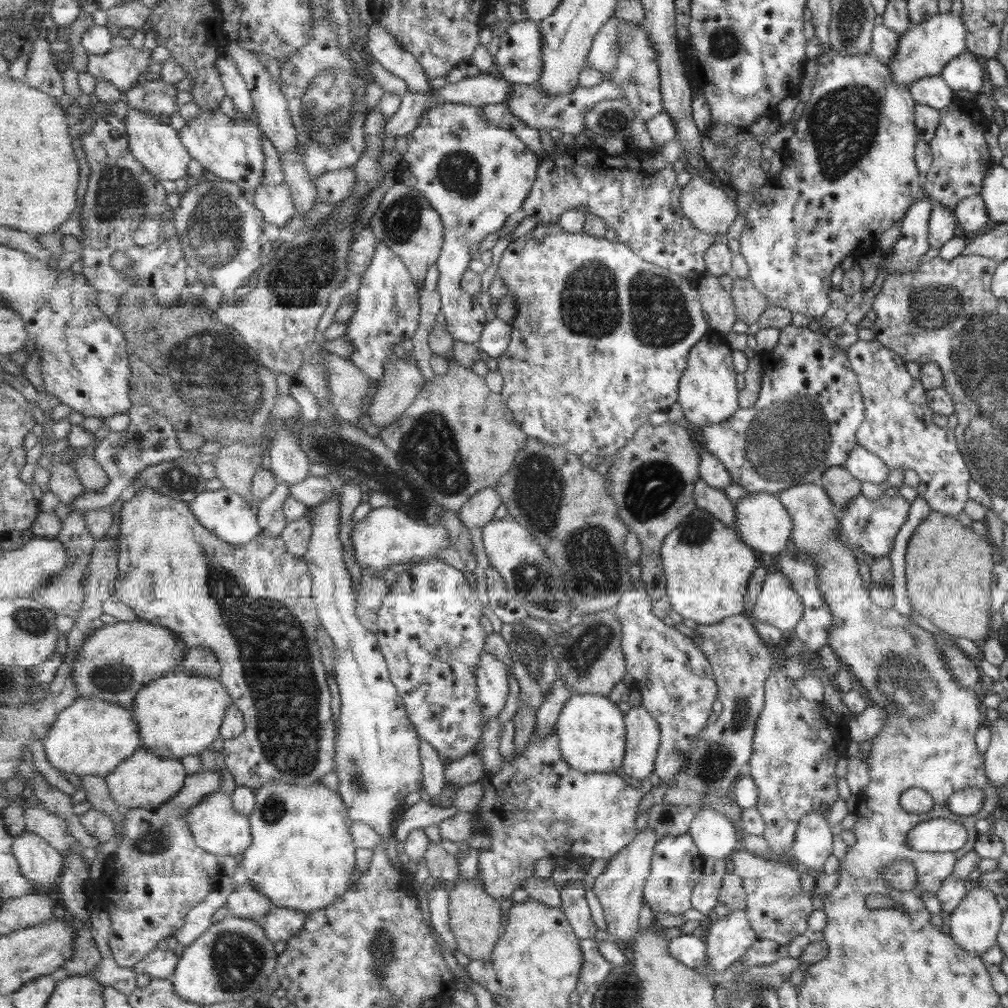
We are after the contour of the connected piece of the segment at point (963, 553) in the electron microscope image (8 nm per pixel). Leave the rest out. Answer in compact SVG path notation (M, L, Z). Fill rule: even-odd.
M931 510L916 526L906 546L904 579L910 605L922 617L925 616L933 623L942 634L946 633L951 637L963 637L978 644L981 643L989 632L989 619L992 612L989 604L989 580L991 580L990 570L993 566L990 557L994 551L987 535L979 536L971 530L971 527L962 526L956 518Z

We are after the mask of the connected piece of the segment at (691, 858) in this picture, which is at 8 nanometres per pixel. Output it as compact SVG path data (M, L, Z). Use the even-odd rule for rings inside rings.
M690 833L665 836L657 841L652 856L651 874L644 888L644 900L655 916L660 912L680 914L692 908L693 891L704 875L703 859L704 856Z

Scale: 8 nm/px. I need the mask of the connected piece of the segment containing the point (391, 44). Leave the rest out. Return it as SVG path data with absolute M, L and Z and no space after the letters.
M377 21L368 27L364 48L395 76L406 80L411 91L416 93L434 93L429 84L429 76L417 57L405 50L399 41Z

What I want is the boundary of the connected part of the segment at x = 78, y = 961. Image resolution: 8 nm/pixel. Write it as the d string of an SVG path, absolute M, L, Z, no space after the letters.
M91 928L79 930L78 938L75 939L74 958L59 967L58 980L64 980L71 975L89 976L100 967L102 952L91 932Z

